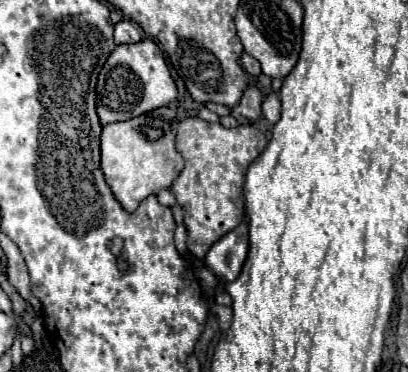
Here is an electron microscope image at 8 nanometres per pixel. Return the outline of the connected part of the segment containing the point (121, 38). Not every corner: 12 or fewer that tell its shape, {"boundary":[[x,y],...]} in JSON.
{"boundary":[[135,22],[115,24],[115,44],[143,40]]}

